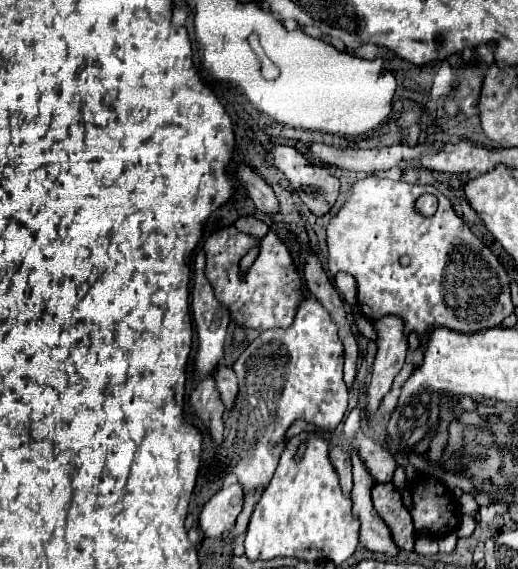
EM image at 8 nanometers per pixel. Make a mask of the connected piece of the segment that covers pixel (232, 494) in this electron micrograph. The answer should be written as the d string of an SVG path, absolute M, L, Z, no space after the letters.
M240 483L228 485L220 489L202 509L200 513L200 527L206 537L220 537L222 533L230 531L236 523L236 517L242 511L244 491Z

